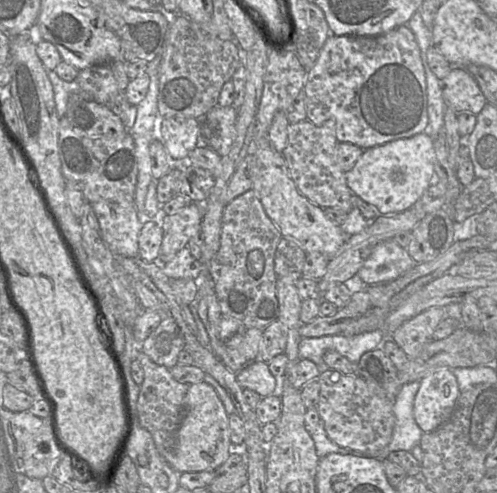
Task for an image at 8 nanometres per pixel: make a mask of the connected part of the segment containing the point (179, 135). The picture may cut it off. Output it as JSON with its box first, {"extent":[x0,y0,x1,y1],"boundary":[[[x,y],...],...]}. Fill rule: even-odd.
{"extent":[159,118,200,160],"boundary":[[[194,118],[159,119],[159,134],[172,160],[181,160],[200,143],[200,121]]]}

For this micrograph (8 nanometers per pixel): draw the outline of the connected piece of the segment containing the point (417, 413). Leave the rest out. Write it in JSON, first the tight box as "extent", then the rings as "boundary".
{"extent":[413,367,460,432],"boundary":[[[441,367],[420,380],[413,402],[414,418],[423,432],[440,427],[452,414],[460,390],[448,367]]]}

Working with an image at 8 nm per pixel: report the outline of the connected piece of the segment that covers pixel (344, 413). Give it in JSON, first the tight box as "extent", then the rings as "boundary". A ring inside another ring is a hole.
{"extent":[317,369,395,458],"boundary":[[[329,369],[321,372],[317,380],[320,383],[317,411],[329,438],[341,447],[380,458],[391,441],[395,426],[394,401],[376,392],[359,375],[345,375]]]}

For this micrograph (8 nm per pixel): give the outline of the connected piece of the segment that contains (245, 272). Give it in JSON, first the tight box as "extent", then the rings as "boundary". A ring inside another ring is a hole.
{"extent":[209,189,281,330],"boundary":[[[252,189],[225,205],[220,248],[209,264],[209,274],[222,315],[241,321],[247,329],[264,330],[278,320],[274,257],[281,237]]]}

